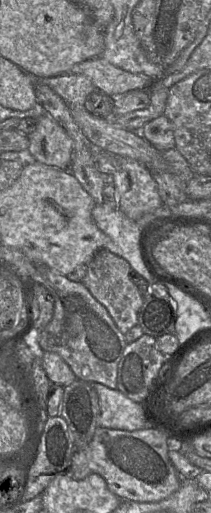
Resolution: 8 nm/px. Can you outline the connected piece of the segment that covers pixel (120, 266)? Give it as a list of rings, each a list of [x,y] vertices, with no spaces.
[[[107,249],[94,253],[86,263],[87,273],[82,283],[90,293],[107,309],[117,328],[125,335],[138,324],[138,313],[143,304],[144,295],[131,279],[132,268],[122,257]]]

